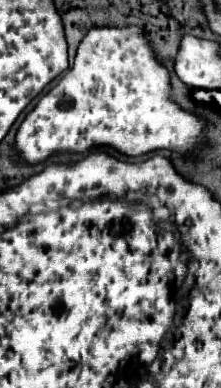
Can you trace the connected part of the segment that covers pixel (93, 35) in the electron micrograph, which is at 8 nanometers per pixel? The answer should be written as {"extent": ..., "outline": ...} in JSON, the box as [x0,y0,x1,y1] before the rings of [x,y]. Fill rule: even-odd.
{"extent":[16,27,204,163],"outline":[[[94,27],[80,43],[74,67],[66,71],[58,85],[54,85],[22,121],[16,135],[16,147],[22,161],[28,163],[40,163],[56,151],[86,151],[92,145],[112,145],[126,155],[142,155],[162,147],[188,153],[202,141],[204,121],[188,111],[182,111],[168,99],[168,93],[170,75],[154,59],[152,49],[142,37],[140,29]]]}

